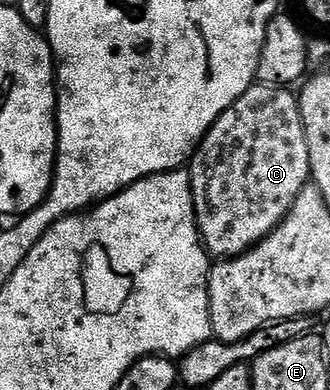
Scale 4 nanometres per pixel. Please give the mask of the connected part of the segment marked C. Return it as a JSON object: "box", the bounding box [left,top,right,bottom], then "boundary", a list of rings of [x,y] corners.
{"box":[190,81,311,261],"boundary":[[[259,81],[253,83],[218,121],[214,121],[190,160],[196,228],[200,230],[205,251],[223,261],[252,250],[288,216],[300,190],[309,186],[311,173],[310,149],[306,145],[297,92]]]}

